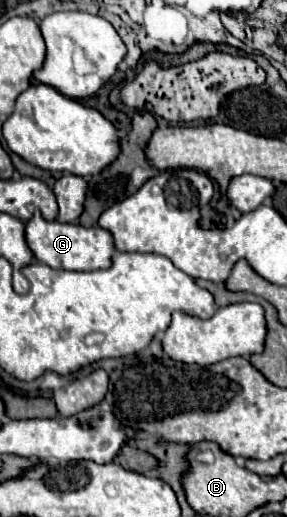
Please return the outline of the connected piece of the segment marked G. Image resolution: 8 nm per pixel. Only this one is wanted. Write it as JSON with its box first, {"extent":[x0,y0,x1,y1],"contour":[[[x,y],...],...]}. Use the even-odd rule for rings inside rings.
{"extent":[25,214,115,270],"contour":[[[39,214],[33,216],[25,224],[25,240],[31,248],[35,260],[51,266],[51,268],[63,268],[63,270],[99,270],[111,266],[111,256],[115,254],[113,248],[113,236],[99,228],[83,228],[79,224],[61,224],[57,220],[47,222]]]}

